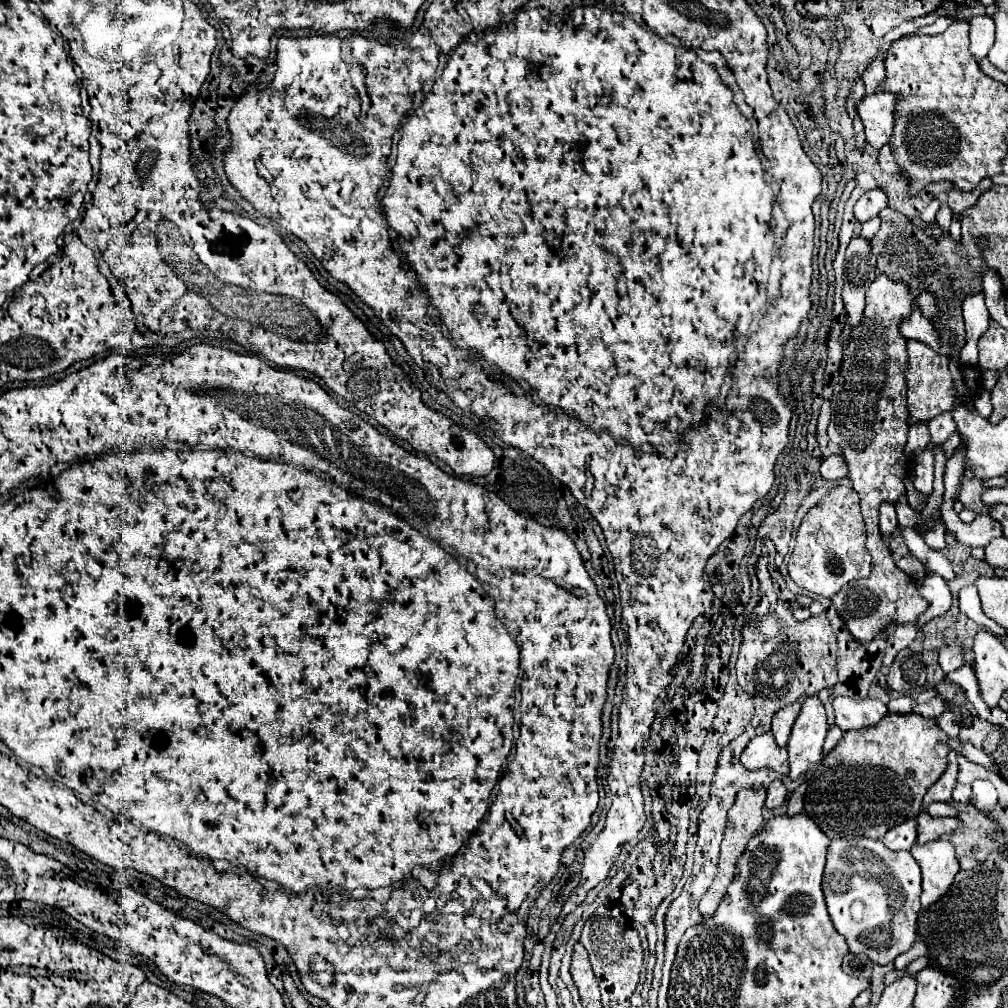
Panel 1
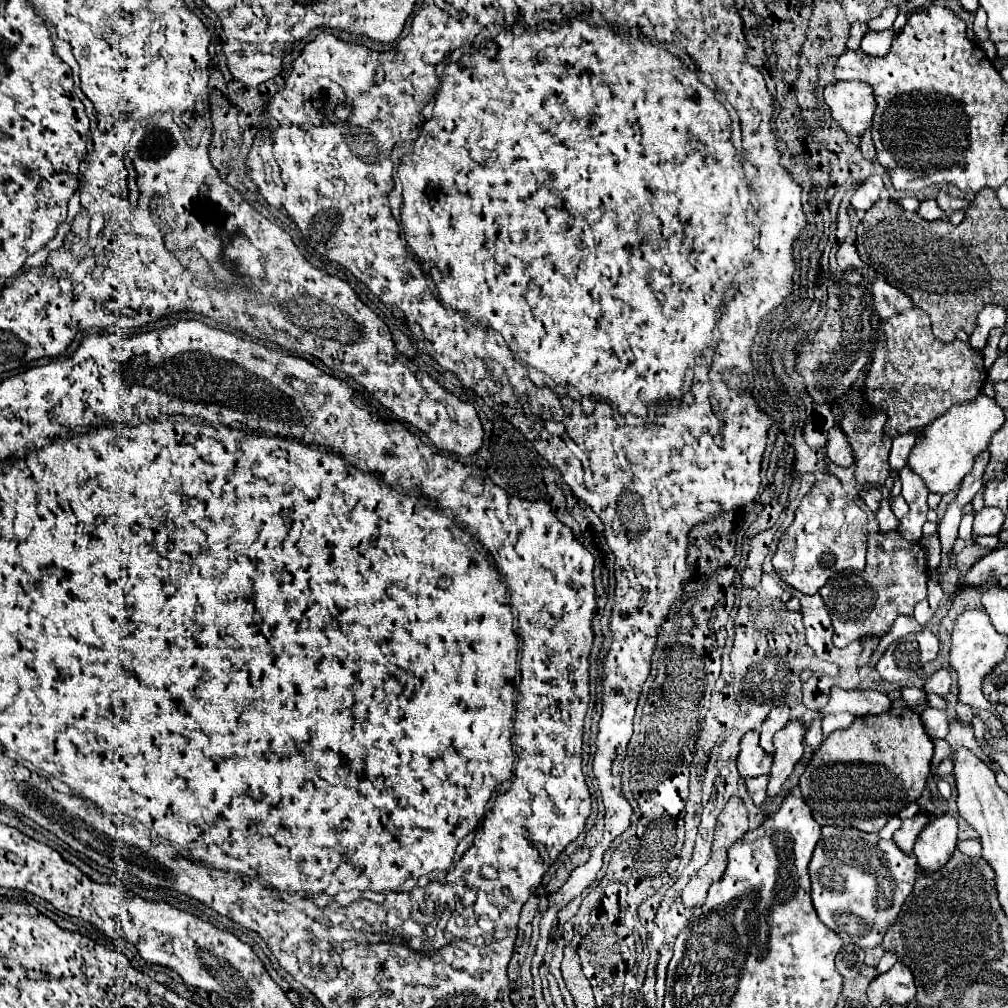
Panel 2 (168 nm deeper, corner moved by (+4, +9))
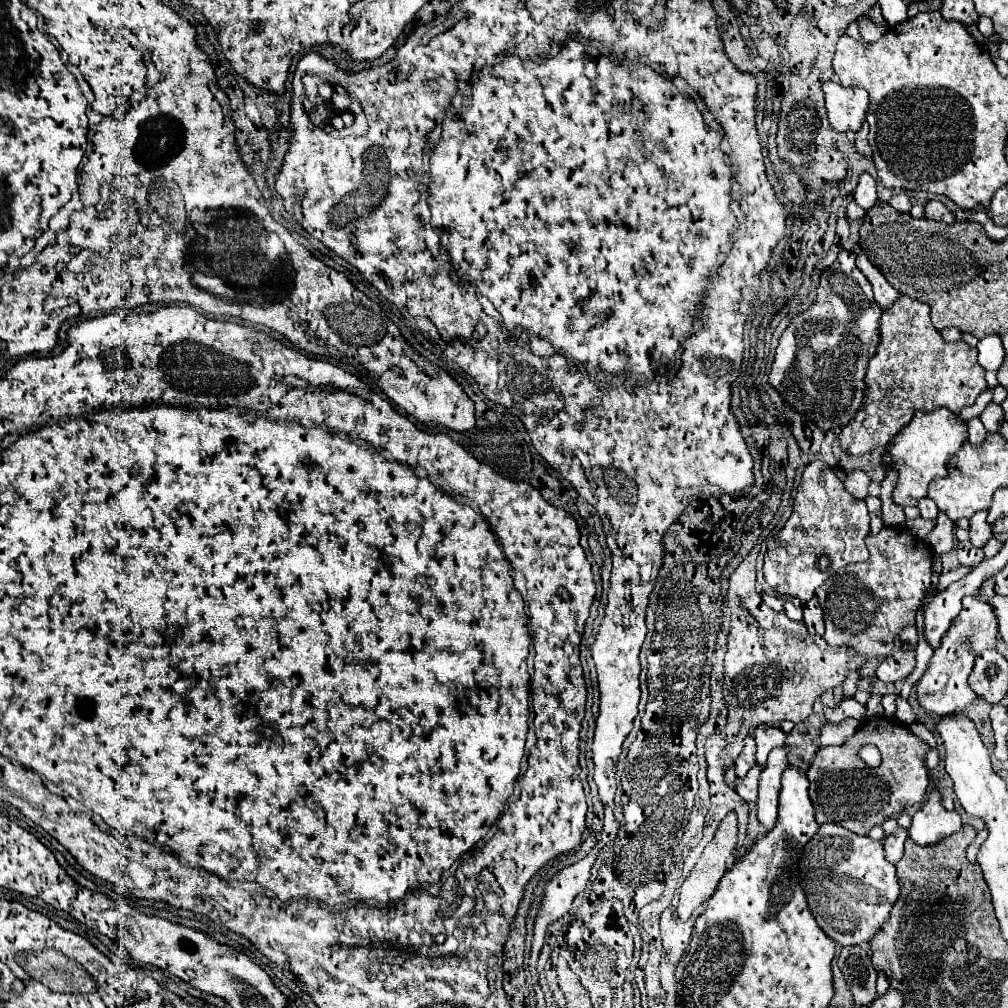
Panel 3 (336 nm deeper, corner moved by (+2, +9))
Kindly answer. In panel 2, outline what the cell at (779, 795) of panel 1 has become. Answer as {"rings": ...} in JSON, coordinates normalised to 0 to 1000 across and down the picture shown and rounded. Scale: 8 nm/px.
{"rings":[[[762,771],[742,773],[742,787],[744,787],[744,791],[748,793],[748,797],[750,797],[752,801],[754,801],[754,799],[760,795],[760,791],[762,791],[760,781],[762,781]]]}

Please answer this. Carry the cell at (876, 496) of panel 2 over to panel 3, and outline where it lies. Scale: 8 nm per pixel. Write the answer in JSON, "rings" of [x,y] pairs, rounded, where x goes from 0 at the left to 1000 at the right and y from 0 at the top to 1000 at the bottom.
{"rings":[[[845,467],[845,469],[837,469],[835,471],[835,479],[837,483],[849,493],[849,495],[857,495],[861,491],[861,481],[863,481],[863,473],[855,467]]]}

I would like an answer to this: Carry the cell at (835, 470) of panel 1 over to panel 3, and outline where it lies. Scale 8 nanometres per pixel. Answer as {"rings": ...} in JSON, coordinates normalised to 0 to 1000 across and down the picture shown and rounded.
{"rings":[[[891,293],[875,311],[873,320],[873,344],[861,362],[855,404],[833,430],[833,441],[843,451],[855,451],[869,443],[877,447],[911,406],[925,408],[927,404],[940,404],[950,410],[954,404],[964,402],[978,386],[976,366],[968,358],[970,348],[956,338],[937,340],[923,318],[923,305],[919,301]]]}

